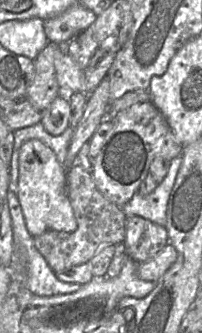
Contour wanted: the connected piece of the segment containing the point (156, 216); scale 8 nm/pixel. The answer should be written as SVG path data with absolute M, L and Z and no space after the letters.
M177 156L170 161L168 173L165 178L157 185L155 190L148 195L141 195L138 191L133 197L121 208L126 217L140 216L160 226L166 225L166 212L167 205L170 197L171 190L174 186L177 174L182 163L182 157Z

